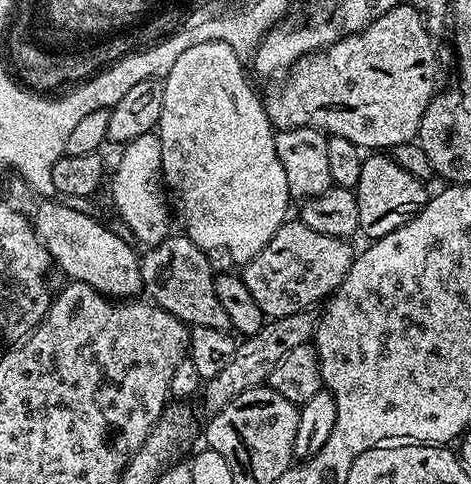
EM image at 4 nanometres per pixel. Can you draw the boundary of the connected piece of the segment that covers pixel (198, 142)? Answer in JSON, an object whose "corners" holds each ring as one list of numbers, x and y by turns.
{"corners":[[206,40,189,46,189,50,185,50,185,54,181,54,181,58,177,58,177,62,173,62,167,75,162,77,163,101,161,102,161,118,157,133,161,144,163,183,169,193,174,215,177,217,178,223,179,220,183,223,182,231,204,253,224,252,229,259,236,260,236,265,242,266,248,264,257,254,261,254,261,250,269,242,269,238,273,238,273,234,277,234,277,230,288,219,287,207,293,203,293,197,287,189,285,170,281,170,281,162,277,158,276,129,271,127,271,119,267,117,267,109,261,103,261,96,251,89,251,84,247,81,246,74,243,73,243,64,239,60,242,60,240,53,235,52,233,46,220,40]]}

